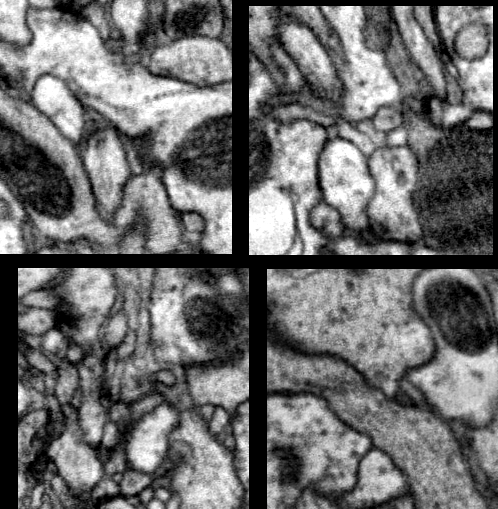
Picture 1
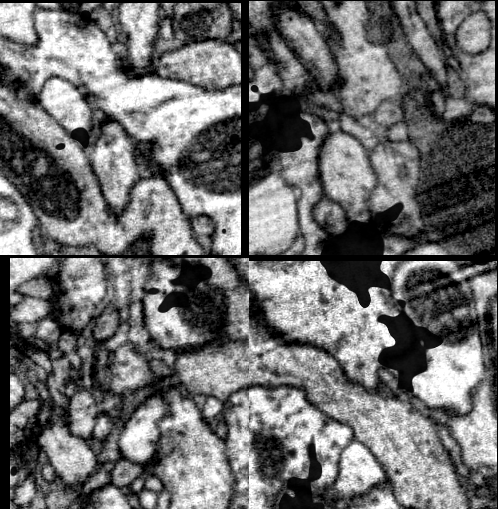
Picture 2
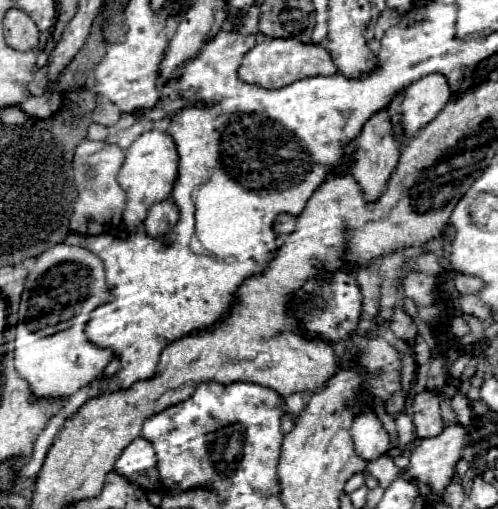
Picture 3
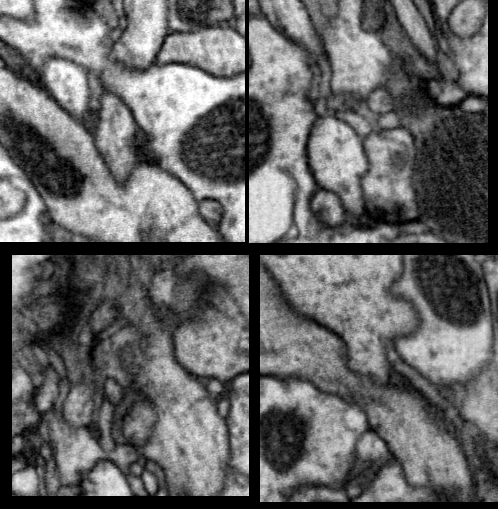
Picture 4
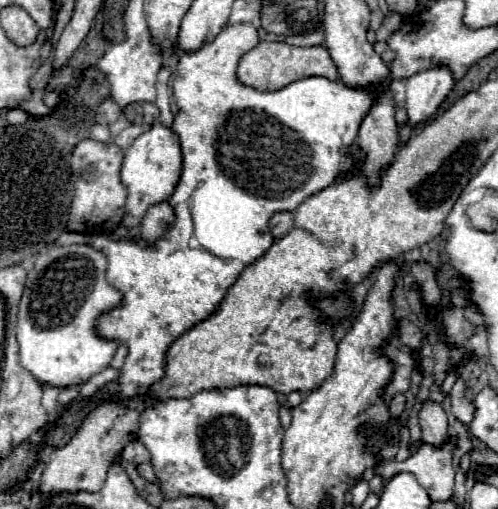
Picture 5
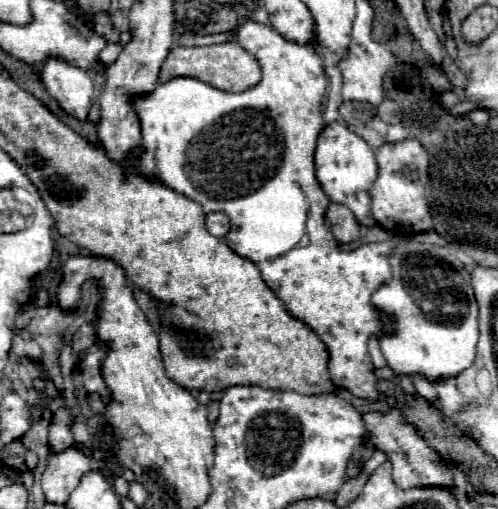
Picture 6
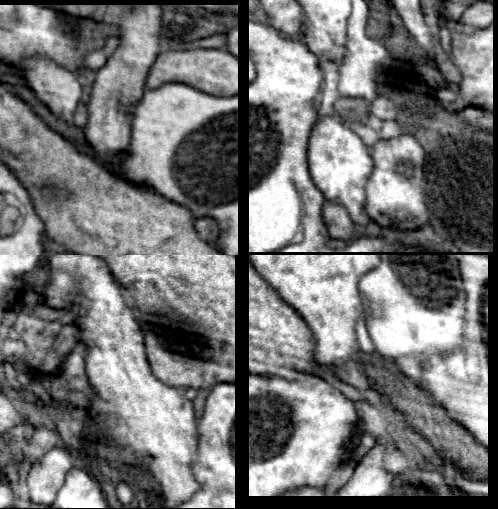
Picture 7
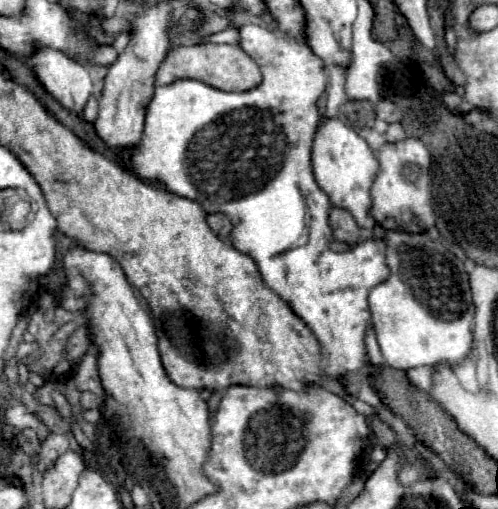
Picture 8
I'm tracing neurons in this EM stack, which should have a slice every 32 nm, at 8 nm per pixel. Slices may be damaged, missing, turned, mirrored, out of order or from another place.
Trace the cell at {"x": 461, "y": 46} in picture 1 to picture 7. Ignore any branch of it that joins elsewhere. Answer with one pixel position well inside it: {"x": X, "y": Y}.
{"x": 480, "y": 16}

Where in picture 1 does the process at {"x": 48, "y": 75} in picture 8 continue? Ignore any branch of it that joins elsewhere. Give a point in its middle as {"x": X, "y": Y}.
{"x": 54, "y": 100}

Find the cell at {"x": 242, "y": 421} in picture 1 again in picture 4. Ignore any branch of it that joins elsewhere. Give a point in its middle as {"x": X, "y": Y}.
{"x": 283, "y": 433}

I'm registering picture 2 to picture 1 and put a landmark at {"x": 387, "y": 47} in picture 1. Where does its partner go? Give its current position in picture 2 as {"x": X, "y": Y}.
{"x": 389, "y": 41}

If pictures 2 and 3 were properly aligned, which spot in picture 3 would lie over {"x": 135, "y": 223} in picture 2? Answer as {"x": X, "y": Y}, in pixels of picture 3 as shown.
{"x": 353, "y": 221}

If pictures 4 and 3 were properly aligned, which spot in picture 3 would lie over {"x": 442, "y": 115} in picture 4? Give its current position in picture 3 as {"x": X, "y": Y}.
{"x": 45, "y": 127}

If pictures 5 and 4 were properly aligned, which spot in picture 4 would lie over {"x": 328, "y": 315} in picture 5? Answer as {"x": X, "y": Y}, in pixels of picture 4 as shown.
{"x": 181, "y": 301}

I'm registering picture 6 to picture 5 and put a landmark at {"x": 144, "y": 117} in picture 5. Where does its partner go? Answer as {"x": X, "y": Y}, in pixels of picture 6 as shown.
{"x": 353, "y": 117}

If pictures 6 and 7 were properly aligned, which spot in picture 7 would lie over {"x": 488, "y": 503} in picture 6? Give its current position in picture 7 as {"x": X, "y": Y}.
{"x": 477, "y": 489}

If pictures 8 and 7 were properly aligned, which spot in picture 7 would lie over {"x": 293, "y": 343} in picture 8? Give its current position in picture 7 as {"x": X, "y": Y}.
{"x": 282, "y": 329}

